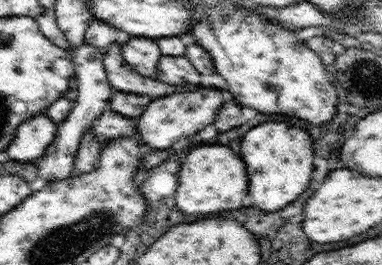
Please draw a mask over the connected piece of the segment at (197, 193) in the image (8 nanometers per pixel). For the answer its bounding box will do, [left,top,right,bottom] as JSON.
[175,143,248,215]

